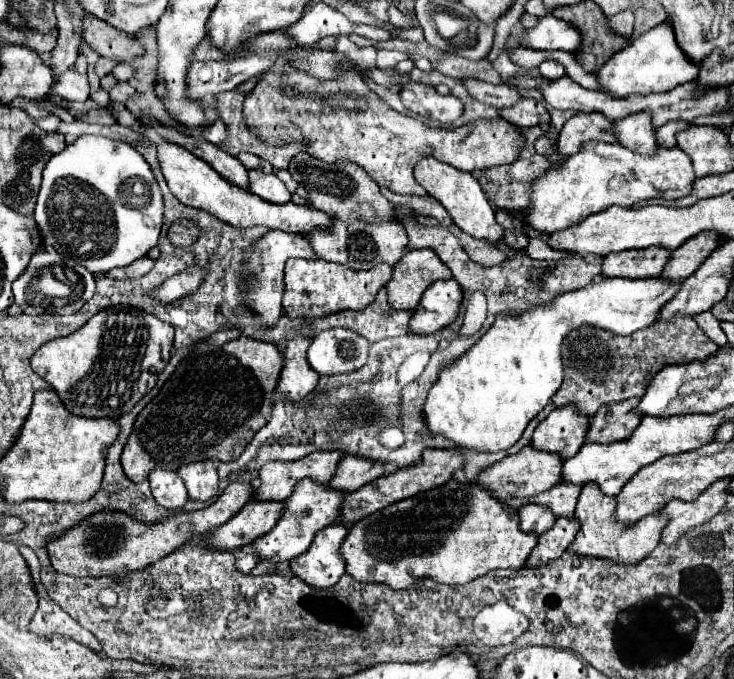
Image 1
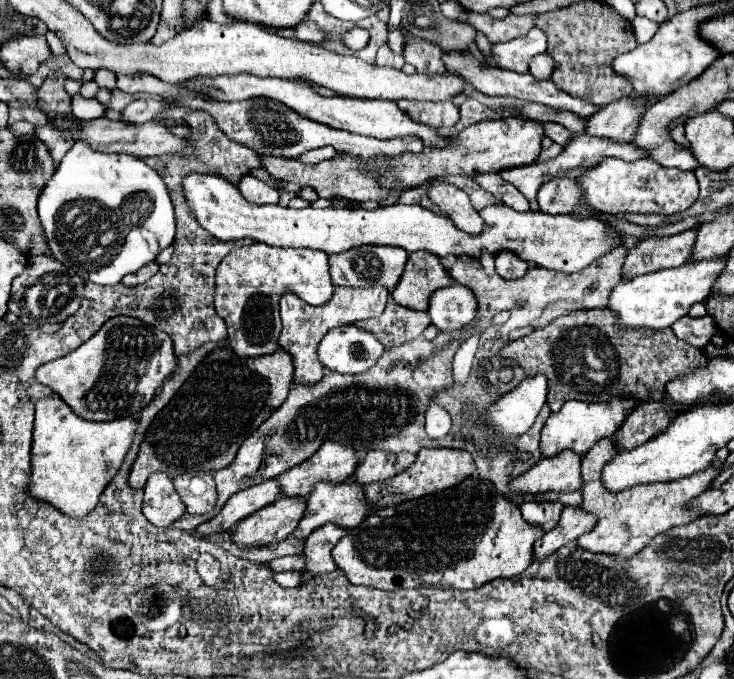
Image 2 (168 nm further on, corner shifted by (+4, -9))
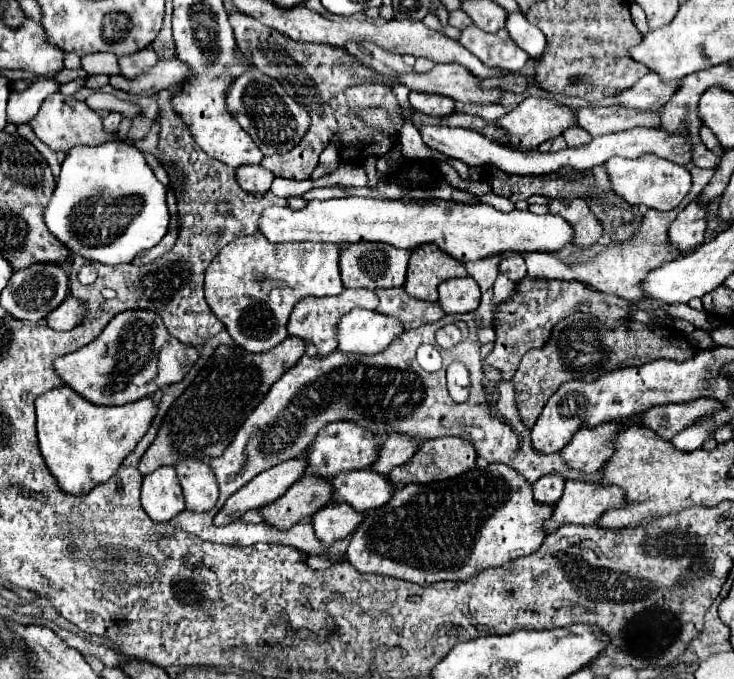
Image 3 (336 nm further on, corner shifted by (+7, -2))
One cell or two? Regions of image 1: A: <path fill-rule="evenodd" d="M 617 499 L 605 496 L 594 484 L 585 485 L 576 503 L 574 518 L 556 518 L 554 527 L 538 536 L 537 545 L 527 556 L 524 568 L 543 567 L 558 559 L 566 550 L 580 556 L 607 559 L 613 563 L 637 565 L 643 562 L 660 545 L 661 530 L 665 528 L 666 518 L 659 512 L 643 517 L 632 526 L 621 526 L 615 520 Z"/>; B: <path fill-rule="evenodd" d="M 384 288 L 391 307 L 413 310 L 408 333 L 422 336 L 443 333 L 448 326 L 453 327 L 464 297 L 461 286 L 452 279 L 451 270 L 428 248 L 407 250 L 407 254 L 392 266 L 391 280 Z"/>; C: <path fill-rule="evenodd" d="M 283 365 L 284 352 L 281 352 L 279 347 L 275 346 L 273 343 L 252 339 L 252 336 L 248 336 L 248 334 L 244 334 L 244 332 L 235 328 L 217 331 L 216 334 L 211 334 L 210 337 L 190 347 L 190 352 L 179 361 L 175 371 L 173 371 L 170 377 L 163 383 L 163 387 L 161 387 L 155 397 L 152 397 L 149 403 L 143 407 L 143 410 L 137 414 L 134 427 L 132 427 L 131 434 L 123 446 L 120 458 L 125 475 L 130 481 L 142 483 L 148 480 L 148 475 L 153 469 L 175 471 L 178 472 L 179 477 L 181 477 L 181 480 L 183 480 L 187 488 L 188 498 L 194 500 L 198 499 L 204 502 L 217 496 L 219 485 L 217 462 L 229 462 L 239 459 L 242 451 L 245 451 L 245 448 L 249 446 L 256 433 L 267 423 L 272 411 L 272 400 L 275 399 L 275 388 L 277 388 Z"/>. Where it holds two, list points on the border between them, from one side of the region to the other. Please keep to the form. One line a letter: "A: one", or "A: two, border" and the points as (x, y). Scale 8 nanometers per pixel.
A: two, border (574, 518), (577, 519), (579, 528), (574, 539), (568, 545), (568, 549)
B: two, border (451, 278), (435, 280), (420, 295), (418, 303), (413, 310)
C: two, border (217, 461), (215, 459), (206, 459), (189, 462), (184, 464), (178, 471)

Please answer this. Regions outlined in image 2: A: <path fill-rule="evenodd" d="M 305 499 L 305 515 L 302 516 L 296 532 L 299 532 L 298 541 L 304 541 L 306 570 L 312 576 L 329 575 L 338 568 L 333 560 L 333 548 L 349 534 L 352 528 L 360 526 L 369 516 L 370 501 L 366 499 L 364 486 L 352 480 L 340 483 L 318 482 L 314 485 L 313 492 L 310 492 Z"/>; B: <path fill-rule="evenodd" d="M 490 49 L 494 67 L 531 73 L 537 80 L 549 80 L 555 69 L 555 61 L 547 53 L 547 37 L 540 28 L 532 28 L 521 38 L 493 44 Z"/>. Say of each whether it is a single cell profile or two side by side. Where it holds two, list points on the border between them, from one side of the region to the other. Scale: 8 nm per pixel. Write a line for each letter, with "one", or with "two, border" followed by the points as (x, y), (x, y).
A: two, border (349, 530), (346, 527), (328, 522), (317, 527), (304, 541)
B: two, border (546, 53), (537, 54), (528, 63), (529, 72)

